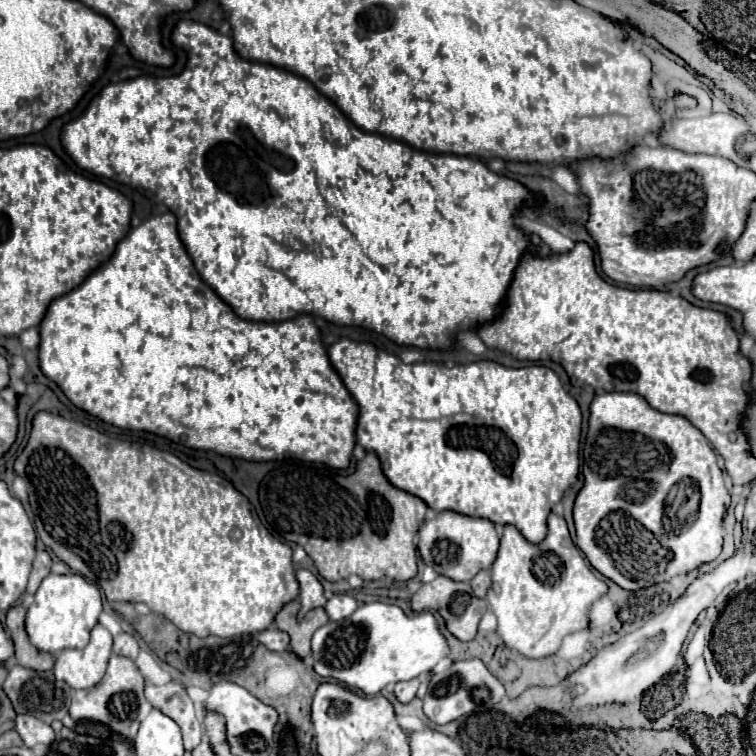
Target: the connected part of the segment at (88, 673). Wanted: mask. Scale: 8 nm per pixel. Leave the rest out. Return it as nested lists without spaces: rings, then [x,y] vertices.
[[[96,625],[84,649],[64,649],[54,655],[54,675],[72,689],[90,689],[106,673],[110,655],[112,635],[106,627]]]

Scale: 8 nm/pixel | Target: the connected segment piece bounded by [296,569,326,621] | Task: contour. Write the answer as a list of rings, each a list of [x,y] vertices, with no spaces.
[[[298,569],[296,579],[298,579],[298,585],[300,585],[298,621],[302,621],[302,617],[306,617],[306,613],[310,609],[322,607],[326,603],[326,599],[324,599],[324,589],[322,589],[320,581],[308,569]]]

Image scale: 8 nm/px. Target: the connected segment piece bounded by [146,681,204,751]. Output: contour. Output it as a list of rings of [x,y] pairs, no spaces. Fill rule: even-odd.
[[[168,681],[166,685],[152,685],[146,683],[146,699],[152,703],[152,707],[158,707],[162,713],[170,715],[184,735],[184,749],[192,751],[202,741],[202,719],[190,701],[186,689],[176,683]]]

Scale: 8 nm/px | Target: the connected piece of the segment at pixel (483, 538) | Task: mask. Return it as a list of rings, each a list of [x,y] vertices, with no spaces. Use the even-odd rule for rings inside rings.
[[[442,511],[438,517],[424,521],[420,527],[418,551],[424,563],[454,581],[472,581],[478,571],[490,569],[498,557],[498,547],[500,537],[494,523],[488,519],[474,519],[454,511]]]

